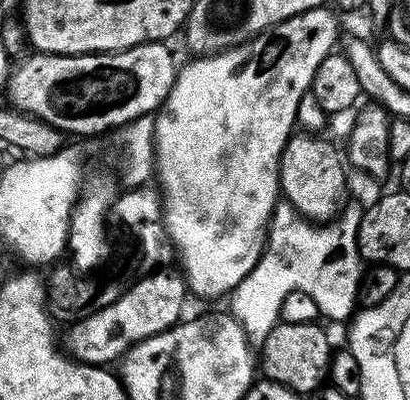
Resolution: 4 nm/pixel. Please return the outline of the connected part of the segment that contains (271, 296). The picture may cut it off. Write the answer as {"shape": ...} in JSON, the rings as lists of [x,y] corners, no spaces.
{"shape":[[[279,203],[274,206],[270,227],[266,230],[266,245],[262,249],[256,267],[252,267],[249,275],[228,295],[229,312],[243,328],[252,346],[260,347],[264,339],[268,339],[268,331],[272,331],[272,327],[280,320],[280,307],[284,303],[284,295],[292,291],[304,291],[312,295],[323,318],[331,317],[334,321],[345,322],[355,312],[358,286],[362,284],[364,272],[364,262],[358,254],[358,224],[362,221],[364,209],[363,206],[349,205],[347,204],[329,223],[307,221],[289,203]]]}

